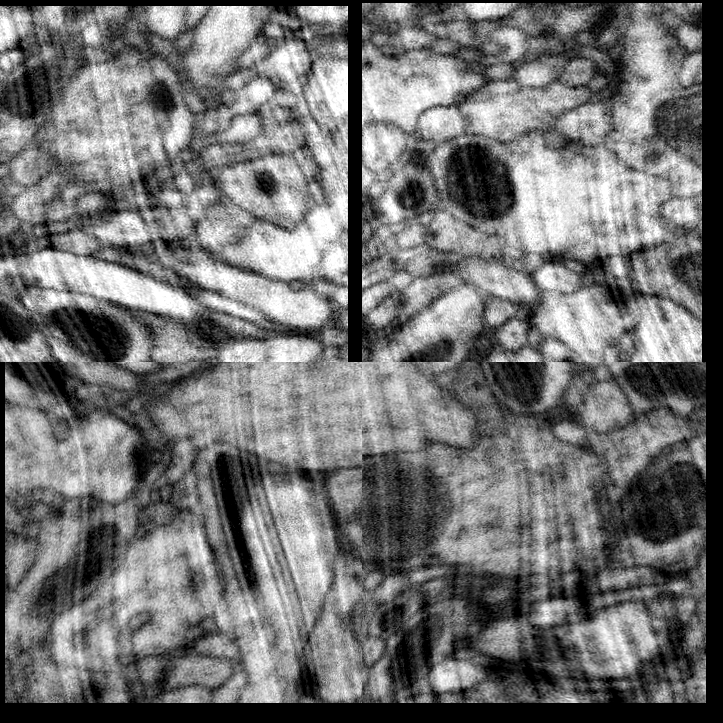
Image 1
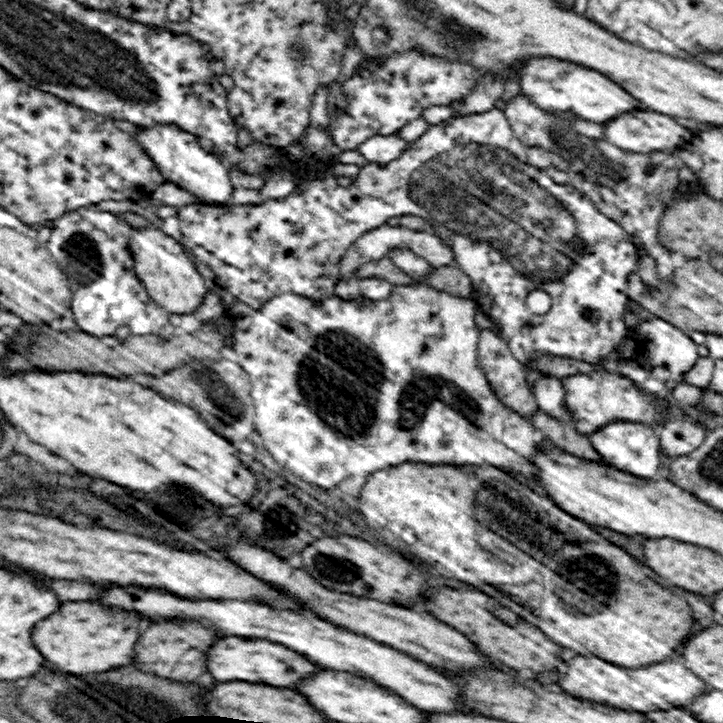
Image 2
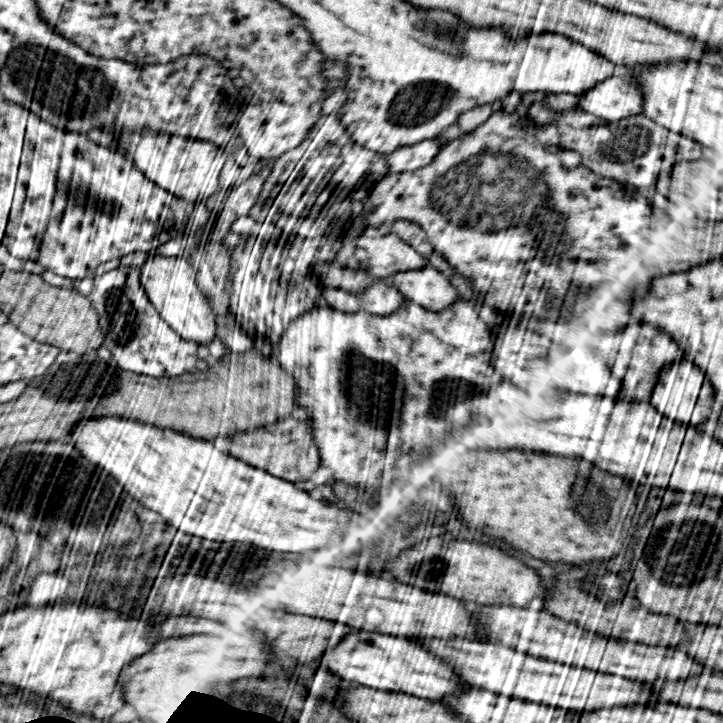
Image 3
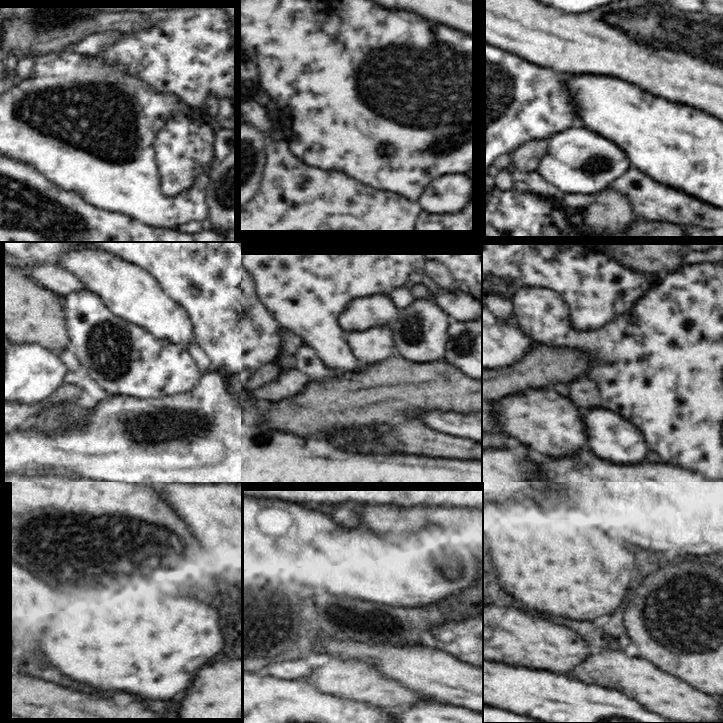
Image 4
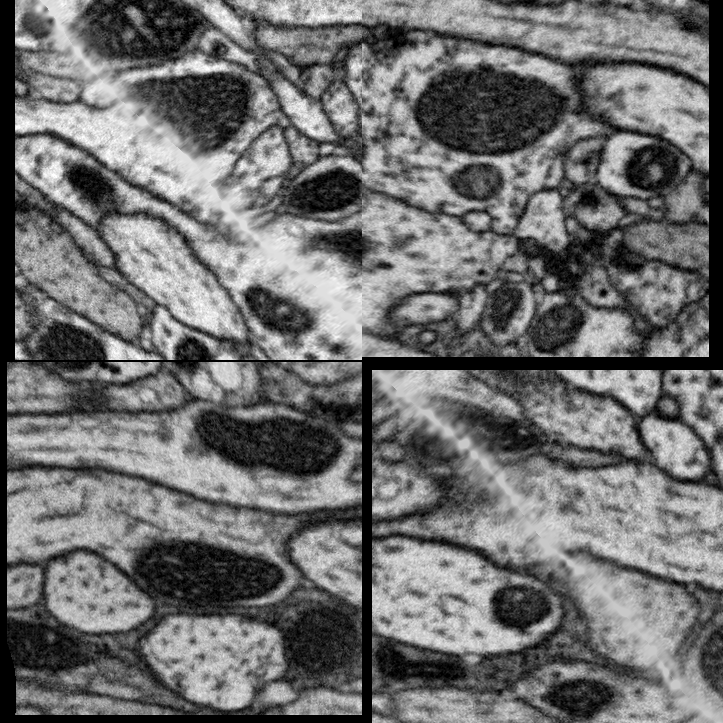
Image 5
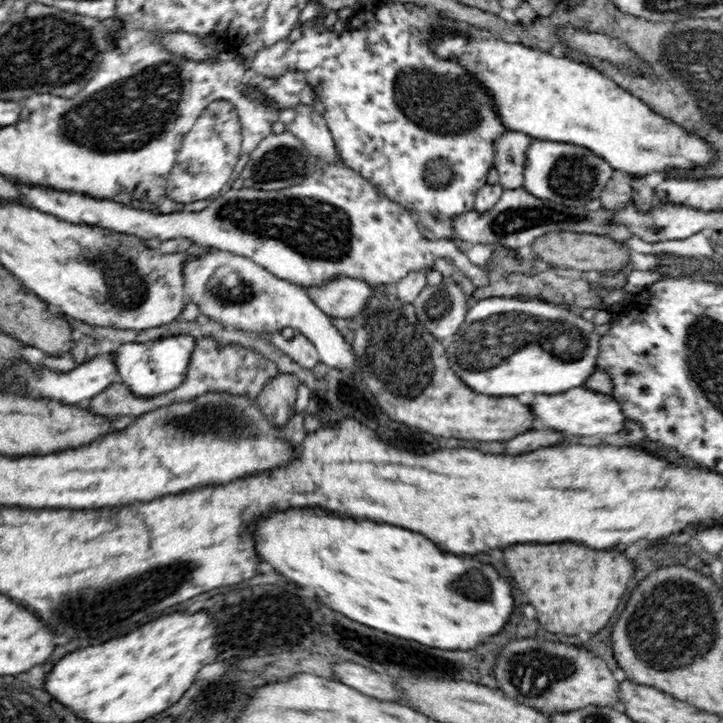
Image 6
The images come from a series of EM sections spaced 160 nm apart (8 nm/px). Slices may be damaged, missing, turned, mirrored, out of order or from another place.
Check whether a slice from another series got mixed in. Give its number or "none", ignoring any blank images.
1

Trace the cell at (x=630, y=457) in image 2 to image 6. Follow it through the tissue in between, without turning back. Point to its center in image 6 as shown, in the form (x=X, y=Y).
(x=581, y=412)

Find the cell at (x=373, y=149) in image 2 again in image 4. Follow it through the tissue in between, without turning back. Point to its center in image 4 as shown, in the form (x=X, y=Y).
(x=448, y=194)

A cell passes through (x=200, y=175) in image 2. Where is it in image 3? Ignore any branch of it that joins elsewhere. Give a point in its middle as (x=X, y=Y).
(x=192, y=169)

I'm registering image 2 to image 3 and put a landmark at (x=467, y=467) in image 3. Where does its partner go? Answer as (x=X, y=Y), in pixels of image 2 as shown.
(x=406, y=489)

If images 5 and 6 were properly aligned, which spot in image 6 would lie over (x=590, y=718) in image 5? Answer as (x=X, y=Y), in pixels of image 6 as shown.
(x=525, y=686)

